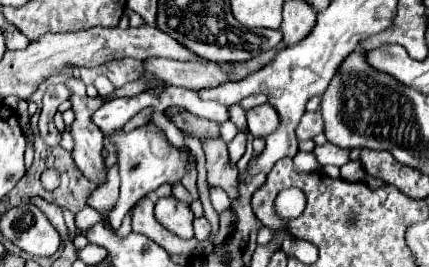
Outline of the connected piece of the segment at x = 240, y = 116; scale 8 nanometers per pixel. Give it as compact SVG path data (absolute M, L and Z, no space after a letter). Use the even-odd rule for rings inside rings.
M232 105L232 107L230 107L230 121L232 121L240 131L248 129L248 127L246 127L246 111L244 111L240 105Z

